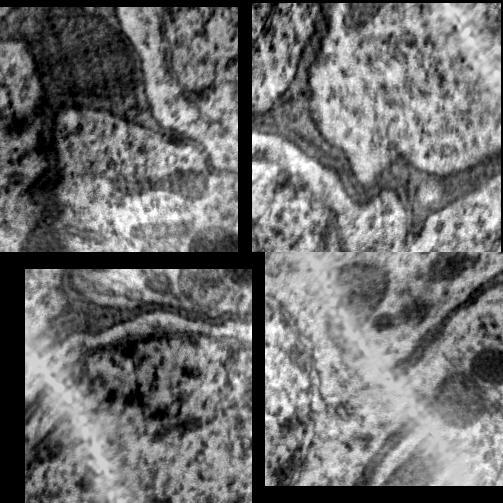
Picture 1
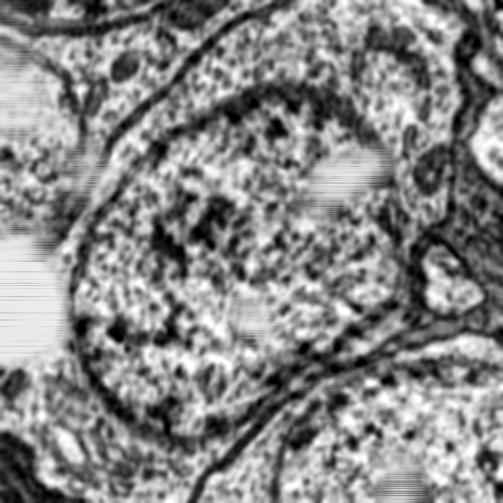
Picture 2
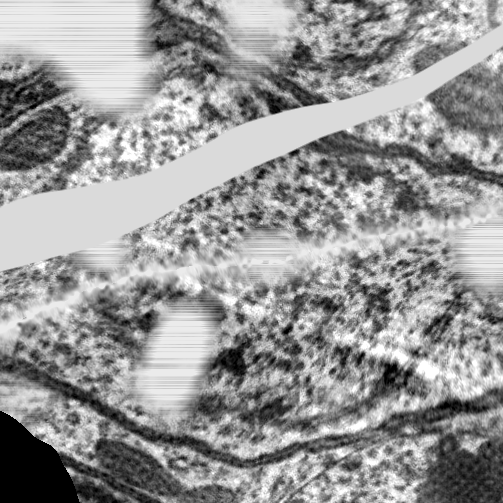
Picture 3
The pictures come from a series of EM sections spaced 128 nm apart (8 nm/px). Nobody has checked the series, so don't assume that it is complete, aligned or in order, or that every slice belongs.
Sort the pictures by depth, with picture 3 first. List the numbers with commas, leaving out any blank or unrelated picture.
3, 2, 1

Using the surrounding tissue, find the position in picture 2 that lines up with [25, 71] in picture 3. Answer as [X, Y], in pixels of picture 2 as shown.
[502, 227]

